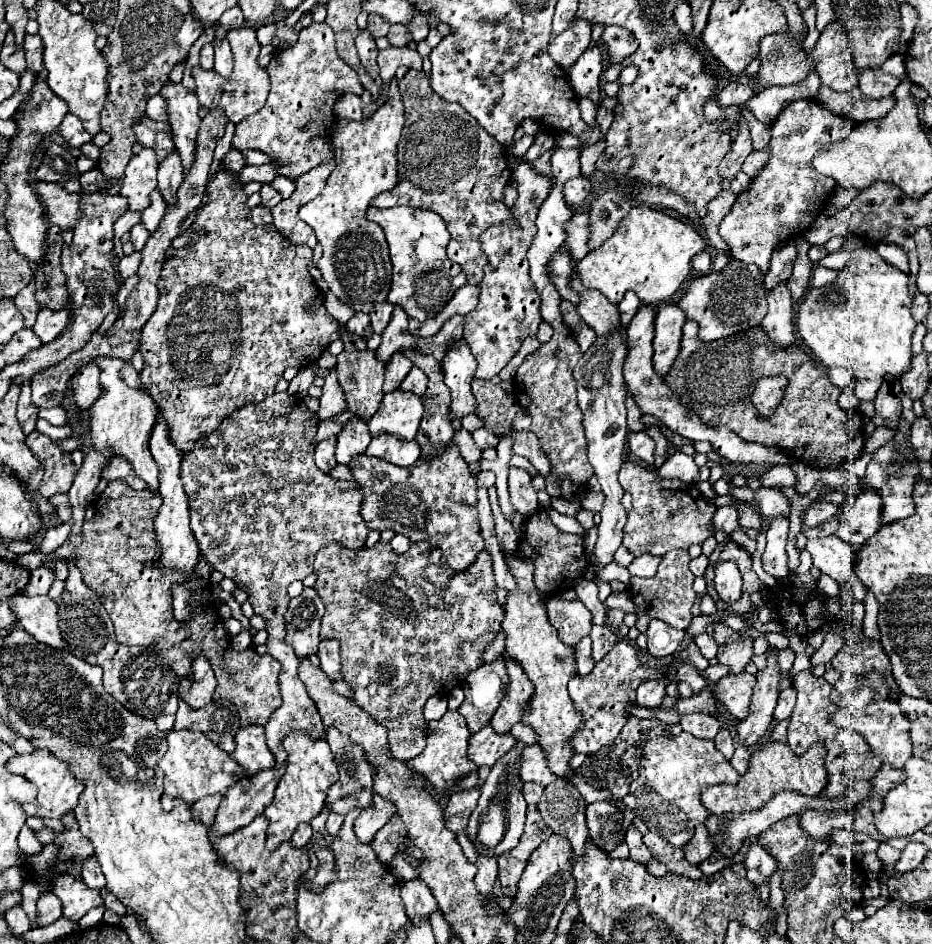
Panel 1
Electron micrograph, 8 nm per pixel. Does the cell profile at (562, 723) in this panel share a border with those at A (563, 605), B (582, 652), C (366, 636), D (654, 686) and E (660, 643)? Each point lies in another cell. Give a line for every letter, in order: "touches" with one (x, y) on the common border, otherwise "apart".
A: touches (555, 627)
B: touches (574, 661)
C: touches (503, 617)
D: apart
E: apart

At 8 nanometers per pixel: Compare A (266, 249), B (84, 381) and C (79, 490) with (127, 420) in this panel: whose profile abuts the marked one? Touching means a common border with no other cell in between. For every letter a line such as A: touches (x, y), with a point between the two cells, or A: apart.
A: touches (155, 402)
B: touches (100, 383)
C: touches (103, 451)

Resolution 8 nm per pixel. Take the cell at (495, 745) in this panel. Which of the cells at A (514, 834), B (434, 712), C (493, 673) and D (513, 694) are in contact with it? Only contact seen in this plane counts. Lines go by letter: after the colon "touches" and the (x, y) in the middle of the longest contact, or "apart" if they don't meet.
A: touches (504, 754)
B: apart
C: touches (479, 729)
D: touches (496, 730)

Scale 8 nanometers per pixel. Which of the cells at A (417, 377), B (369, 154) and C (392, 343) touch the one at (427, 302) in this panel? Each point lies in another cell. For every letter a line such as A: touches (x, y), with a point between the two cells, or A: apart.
A: apart
B: touches (387, 246)
C: touches (402, 309)

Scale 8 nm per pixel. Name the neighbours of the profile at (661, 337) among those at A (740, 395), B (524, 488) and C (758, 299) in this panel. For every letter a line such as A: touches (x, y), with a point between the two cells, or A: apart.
A: touches (679, 347)
B: apart
C: touches (682, 311)

